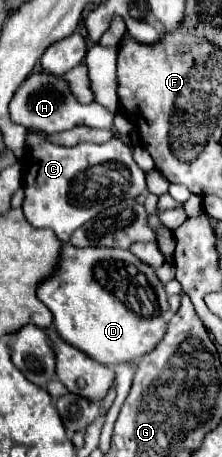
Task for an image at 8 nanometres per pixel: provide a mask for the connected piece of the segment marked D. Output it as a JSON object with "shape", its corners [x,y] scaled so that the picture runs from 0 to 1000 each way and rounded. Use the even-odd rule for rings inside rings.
{"shape":[[[311,532],[284,536],[275,571],[239,606],[203,611],[167,637],[176,654],[239,685],[239,711],[257,733],[365,764],[392,781],[482,803],[518,803],[536,794],[617,794],[653,772],[671,772],[743,733],[761,702],[761,659],[743,641],[743,624],[698,602],[698,589],[635,575],[590,549],[563,545],[482,545],[482,540],[329,540]]]}

